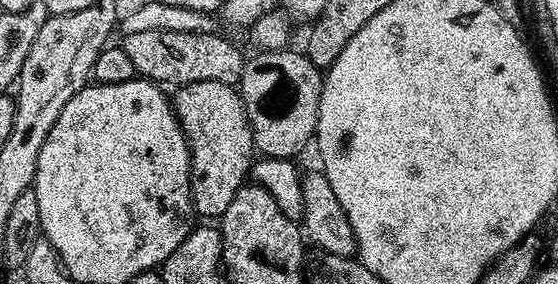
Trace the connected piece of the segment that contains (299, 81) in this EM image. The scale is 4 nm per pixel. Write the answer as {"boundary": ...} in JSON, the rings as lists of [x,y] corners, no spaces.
{"boundary":[[[278,48],[274,52],[255,51],[253,53],[255,56],[245,61],[241,79],[236,85],[246,107],[254,147],[263,157],[294,160],[309,144],[311,147],[318,130],[323,73],[301,51],[290,51],[286,48]]]}

